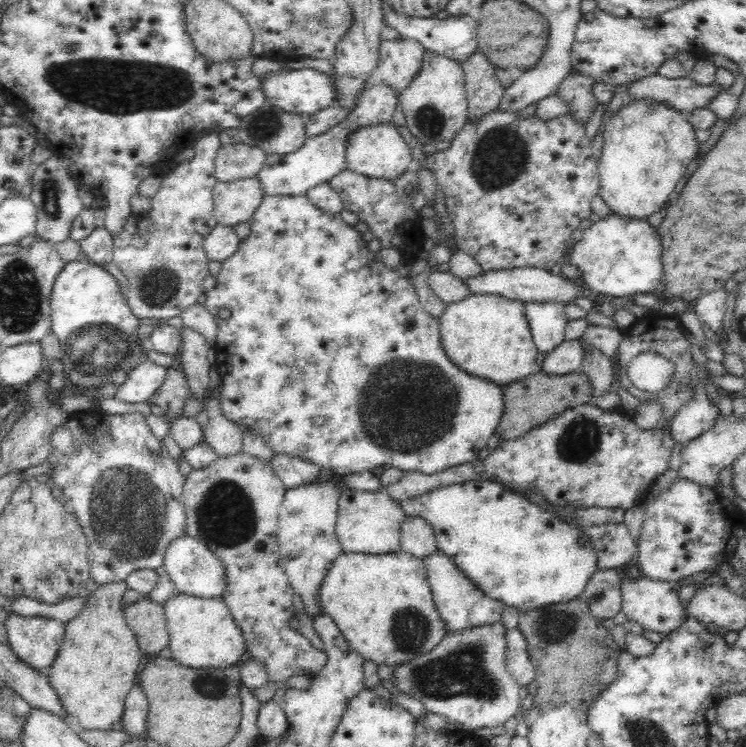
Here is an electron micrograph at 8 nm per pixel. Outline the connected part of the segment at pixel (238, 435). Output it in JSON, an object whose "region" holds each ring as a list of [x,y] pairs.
{"region":[[[209,397],[204,402],[209,421],[205,432],[208,443],[218,457],[228,457],[242,451],[242,434],[240,425],[226,419],[220,411],[217,398]]]}

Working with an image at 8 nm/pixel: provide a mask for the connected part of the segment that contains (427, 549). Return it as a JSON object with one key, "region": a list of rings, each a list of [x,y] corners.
{"region":[[[408,515],[401,526],[399,550],[423,558],[437,551],[437,542],[431,524],[419,516]]]}

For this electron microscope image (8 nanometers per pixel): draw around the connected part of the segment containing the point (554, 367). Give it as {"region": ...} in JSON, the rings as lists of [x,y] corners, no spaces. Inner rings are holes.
{"region":[[[564,340],[550,353],[545,354],[541,373],[544,375],[566,375],[583,373],[585,352],[579,340]]]}

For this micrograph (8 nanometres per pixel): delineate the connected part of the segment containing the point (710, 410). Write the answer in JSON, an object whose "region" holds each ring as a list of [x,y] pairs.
{"region":[[[704,388],[694,392],[694,399],[682,406],[667,423],[671,439],[675,444],[685,445],[709,427],[720,414],[707,398]]]}

